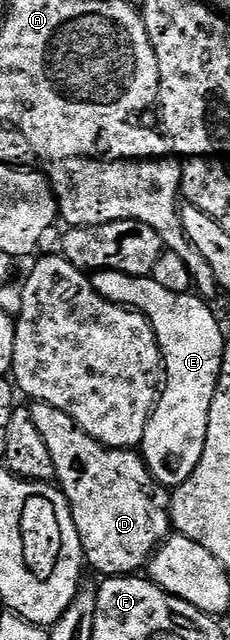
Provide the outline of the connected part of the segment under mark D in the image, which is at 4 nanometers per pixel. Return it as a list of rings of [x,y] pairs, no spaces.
[[[33,402],[28,409],[51,450],[56,483],[69,503],[86,565],[105,578],[140,573],[171,535],[170,493],[157,483],[136,451],[101,444],[55,406]]]

